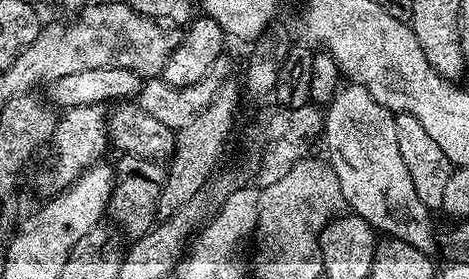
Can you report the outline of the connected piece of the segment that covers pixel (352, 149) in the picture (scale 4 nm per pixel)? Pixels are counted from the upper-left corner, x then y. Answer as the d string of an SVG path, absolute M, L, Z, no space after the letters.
M348 84L340 88L326 106L323 143L327 145L327 159L337 175L344 204L354 216L365 219L376 232L401 239L427 256L438 252L434 216L414 190L413 179L401 157L393 113L377 103L360 85Z

